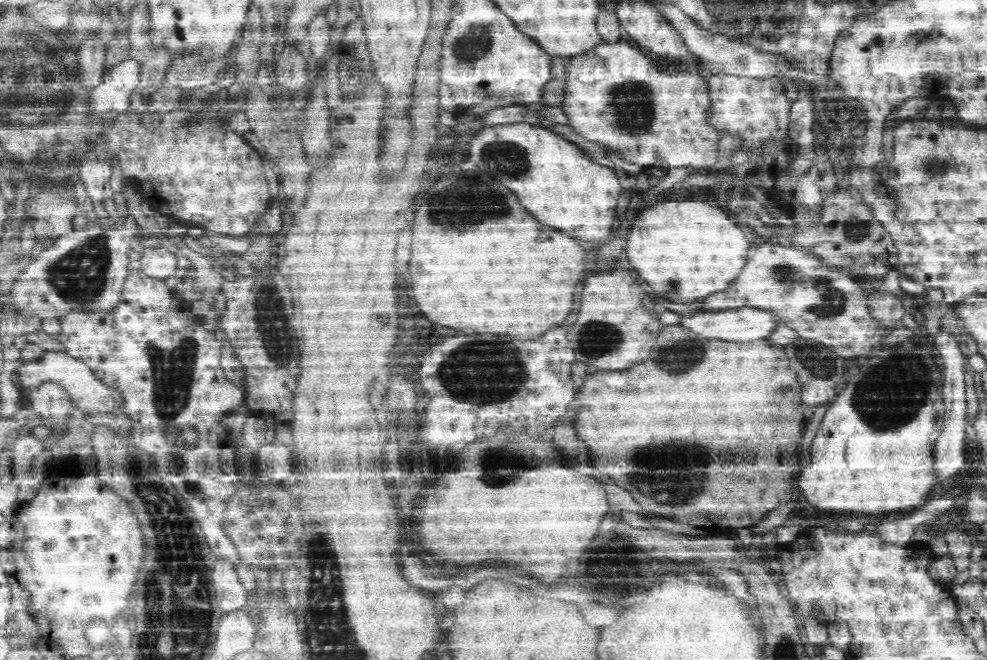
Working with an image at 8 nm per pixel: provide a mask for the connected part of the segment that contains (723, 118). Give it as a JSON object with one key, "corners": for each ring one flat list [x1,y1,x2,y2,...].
{"corners":[[715,74,710,76,710,100,714,102,714,106,712,106,711,118,714,122,714,127,720,129,720,131,727,132,728,135,739,135,743,141,742,143,745,146,756,146,760,140,764,140,766,136,786,136,789,128,789,113,791,105,793,104,793,100,788,98,785,94,784,86,775,78,750,78,750,76,734,76,734,74]]}

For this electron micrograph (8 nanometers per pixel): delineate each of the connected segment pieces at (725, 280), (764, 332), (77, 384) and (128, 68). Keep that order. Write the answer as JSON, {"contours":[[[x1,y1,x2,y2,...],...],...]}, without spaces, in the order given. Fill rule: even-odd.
{"contours":[[[672,200,664,204,656,204,648,210,644,210,634,224,630,224,632,230,628,238,626,254,632,262,632,268,648,280,654,294,660,298,666,298,670,302,692,302,698,298,706,298,718,290,724,290,730,286,732,280,738,278,740,270,748,262,750,252,750,240,746,238,744,230,728,216,726,210,718,206,710,206,708,202,698,200]],[[742,306,742,308,695,312,690,318,682,318,681,323,707,338,744,342,756,338,768,339,780,322,781,316,775,310]],[[62,351,49,352,36,362,26,362,24,366,20,366,20,376,14,374,14,378,24,394,44,380,55,380,66,389,66,392,69,392,73,405,88,413,112,412,122,409,126,404,124,395,116,386,112,384,108,386,106,380,99,378,86,362,82,362,80,358,72,358,67,352,64,354]],[[130,55,116,66,105,67,102,82,93,88,90,96,94,111,104,117,118,117,127,110,132,91,140,84,140,74,142,62,137,56]]]}

